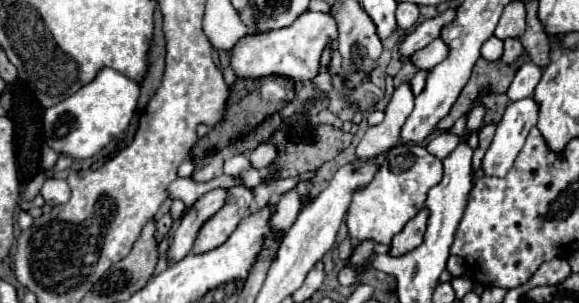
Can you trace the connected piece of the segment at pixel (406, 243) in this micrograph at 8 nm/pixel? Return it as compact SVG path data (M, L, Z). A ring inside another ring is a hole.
M422 209L412 221L408 221L408 225L404 225L404 229L392 239L392 249L390 255L400 257L412 249L416 249L422 239L424 239L424 229L428 227L428 209Z

